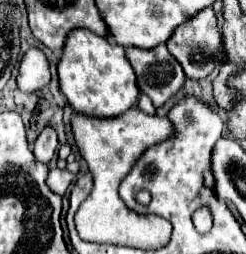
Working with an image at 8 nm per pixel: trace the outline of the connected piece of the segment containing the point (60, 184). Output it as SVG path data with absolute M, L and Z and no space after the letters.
M53 169L53 171L49 171L47 185L49 185L55 193L63 195L63 193L69 189L69 185L73 183L73 179L75 179L75 175L73 175L71 171L67 171L67 169Z

